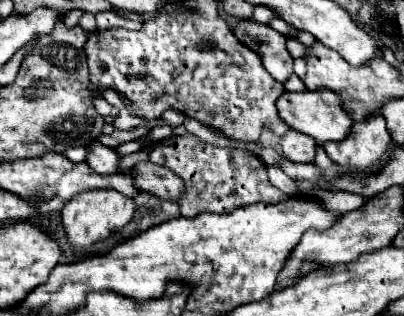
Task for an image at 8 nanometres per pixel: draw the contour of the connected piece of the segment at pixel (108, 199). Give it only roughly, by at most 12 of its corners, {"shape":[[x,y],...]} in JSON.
{"shape":[[84,191],[62,209],[72,245],[88,247],[122,229],[134,199]]}

